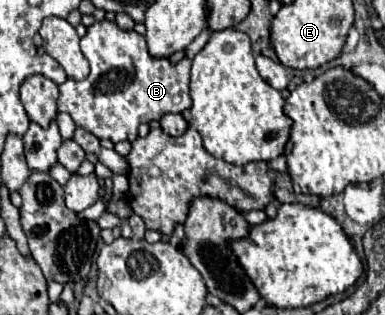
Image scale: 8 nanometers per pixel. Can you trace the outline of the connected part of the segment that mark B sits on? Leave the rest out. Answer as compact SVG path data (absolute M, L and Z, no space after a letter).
M109 20L95 22L87 28L85 38L81 38L81 50L89 60L91 74L81 82L63 82L59 86L57 104L59 112L67 112L79 128L97 138L109 138L115 144L121 140L135 142L141 122L159 120L169 112L181 114L191 108L189 58L183 58L177 64L171 64L165 58L151 58L143 36L135 30L125 32Z

